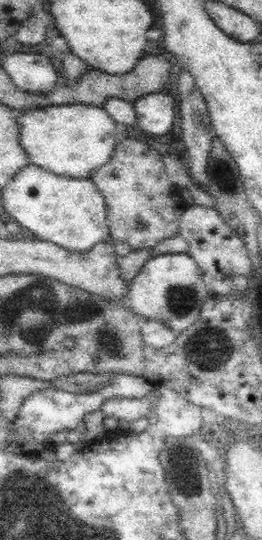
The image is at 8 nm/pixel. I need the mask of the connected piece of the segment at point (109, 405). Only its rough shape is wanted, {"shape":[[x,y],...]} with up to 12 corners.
{"shape":[[155,385],[141,399],[107,399],[105,417],[121,423],[147,419],[159,401]]}

